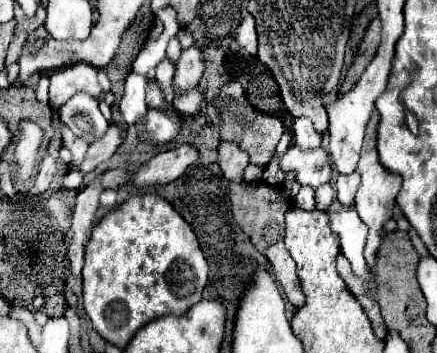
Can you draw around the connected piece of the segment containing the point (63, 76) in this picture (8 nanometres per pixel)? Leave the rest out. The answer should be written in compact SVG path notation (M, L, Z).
M85 62L57 70L49 76L49 80L51 80L49 104L53 108L59 108L65 100L73 98L79 92L84 92L94 98L102 95L101 86L97 82L97 68Z

